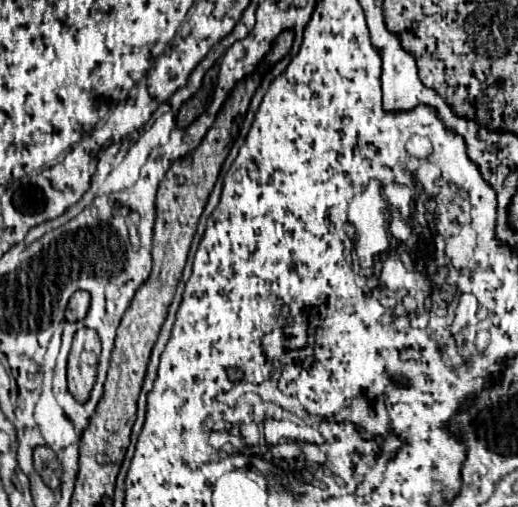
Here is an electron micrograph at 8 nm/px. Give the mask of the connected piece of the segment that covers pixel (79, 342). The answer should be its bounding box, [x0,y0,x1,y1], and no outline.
[68,327,100,403]

